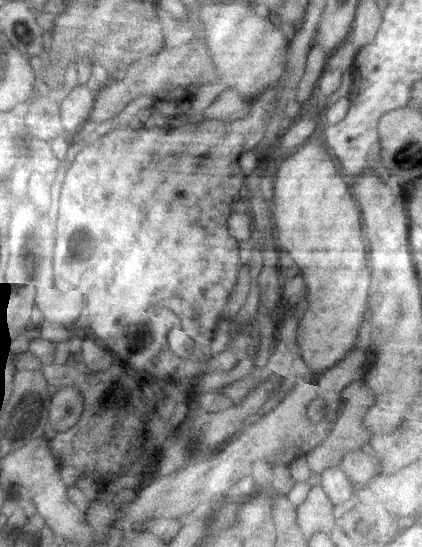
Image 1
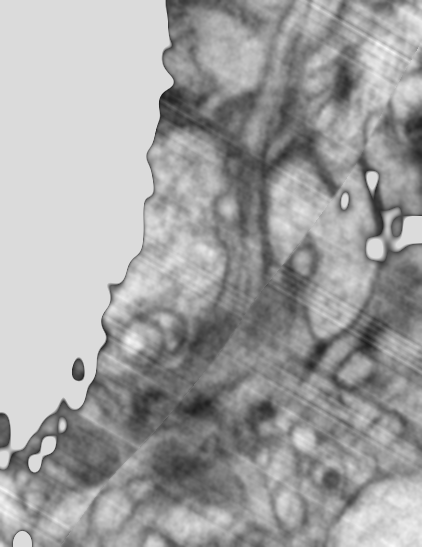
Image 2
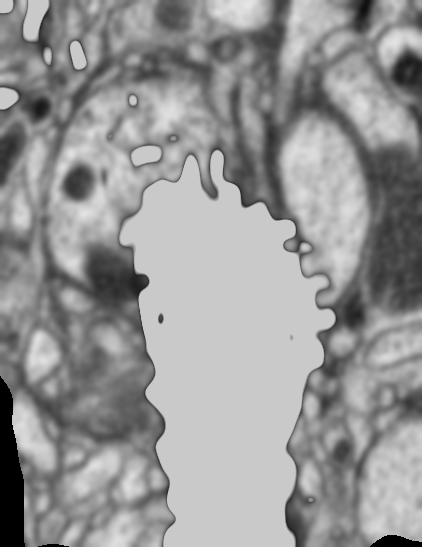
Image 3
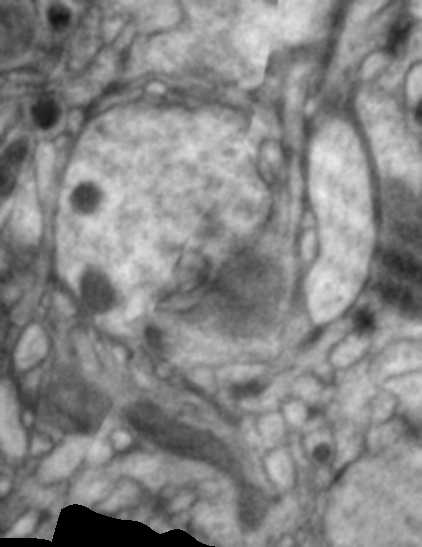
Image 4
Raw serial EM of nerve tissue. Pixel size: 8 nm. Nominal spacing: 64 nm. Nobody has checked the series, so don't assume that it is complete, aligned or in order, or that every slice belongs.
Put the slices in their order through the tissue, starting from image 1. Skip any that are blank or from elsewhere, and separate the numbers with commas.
1, 2, 4, 3

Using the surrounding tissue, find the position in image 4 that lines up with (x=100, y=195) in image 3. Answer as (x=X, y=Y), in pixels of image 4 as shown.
(x=107, y=211)

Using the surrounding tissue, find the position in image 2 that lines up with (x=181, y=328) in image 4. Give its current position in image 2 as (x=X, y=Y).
(x=177, y=386)

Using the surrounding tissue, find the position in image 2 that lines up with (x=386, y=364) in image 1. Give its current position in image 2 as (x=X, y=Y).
(x=393, y=331)

